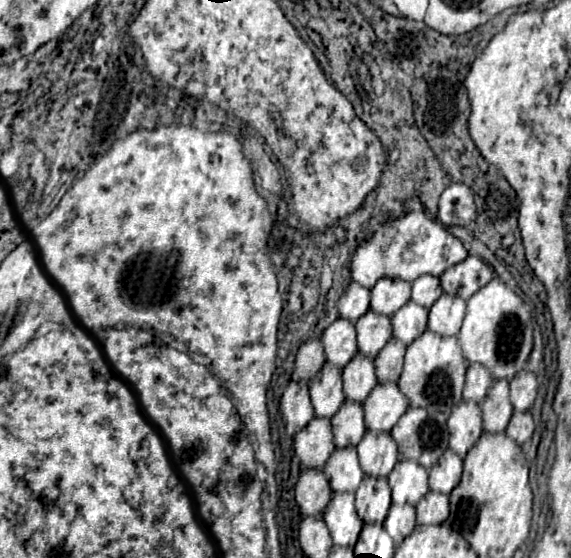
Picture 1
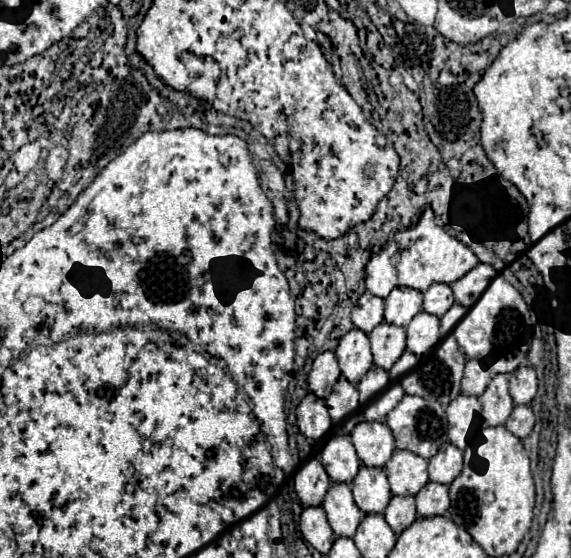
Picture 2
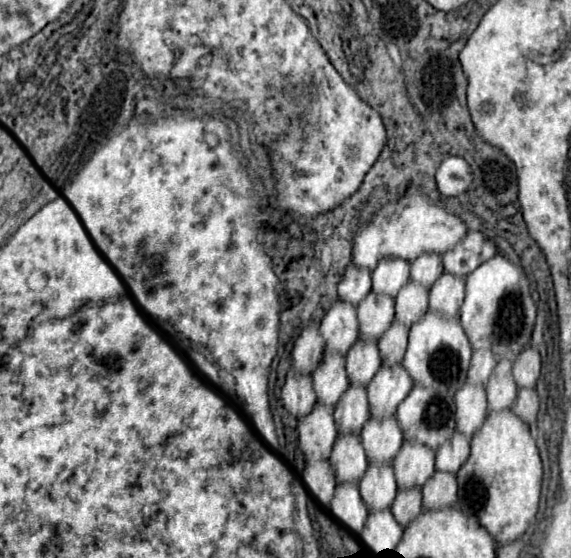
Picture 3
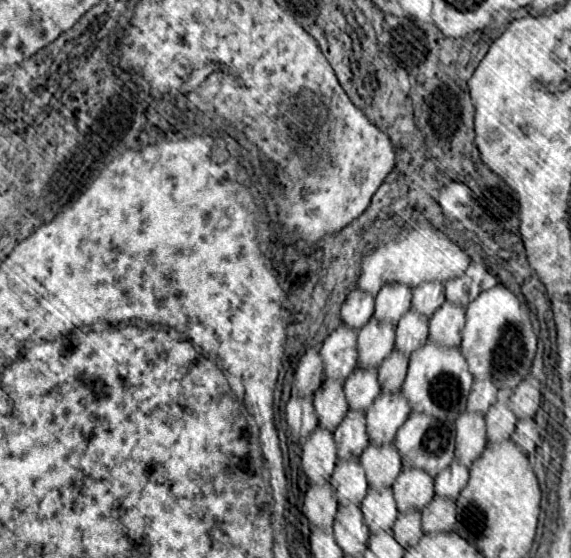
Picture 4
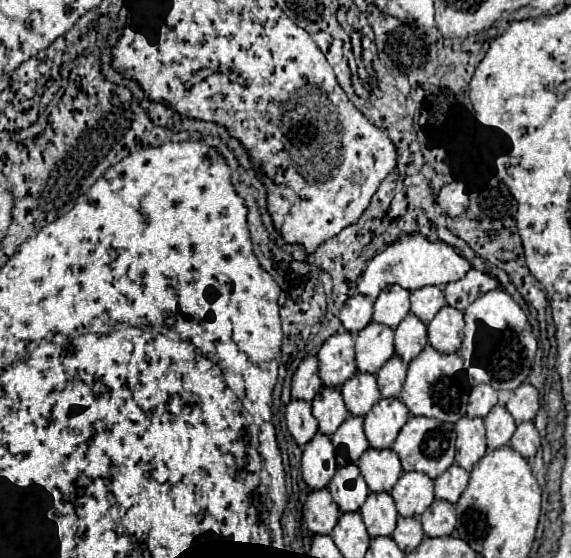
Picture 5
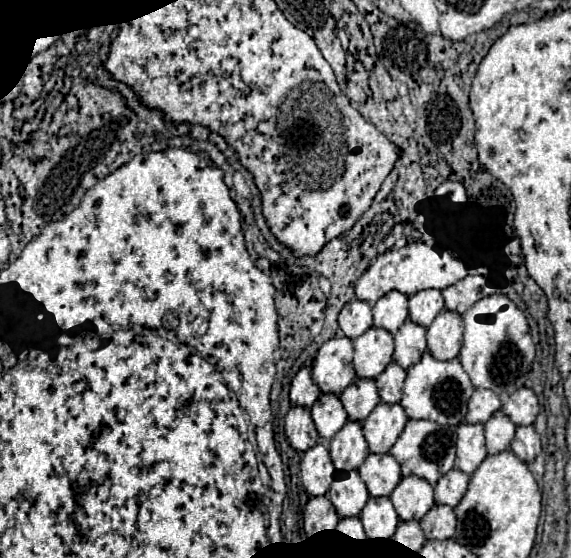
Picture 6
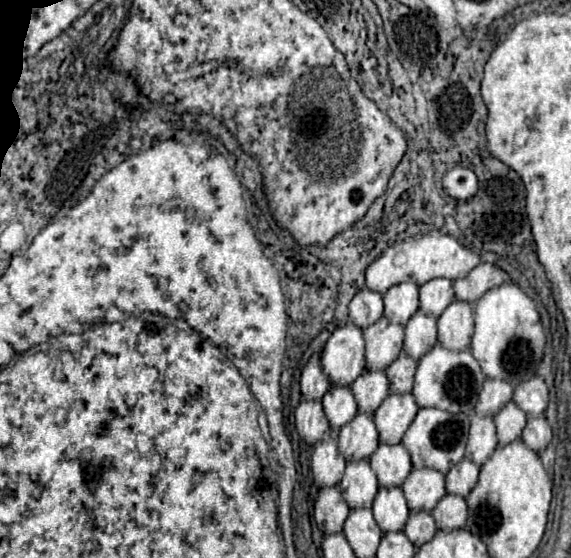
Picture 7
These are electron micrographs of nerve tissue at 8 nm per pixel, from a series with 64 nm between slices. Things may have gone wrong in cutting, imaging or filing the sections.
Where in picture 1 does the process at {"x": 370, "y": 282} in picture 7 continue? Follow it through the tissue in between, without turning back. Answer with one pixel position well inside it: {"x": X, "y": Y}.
{"x": 414, "y": 245}

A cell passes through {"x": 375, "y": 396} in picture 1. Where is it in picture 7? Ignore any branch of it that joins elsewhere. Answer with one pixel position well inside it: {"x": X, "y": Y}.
{"x": 393, "y": 418}

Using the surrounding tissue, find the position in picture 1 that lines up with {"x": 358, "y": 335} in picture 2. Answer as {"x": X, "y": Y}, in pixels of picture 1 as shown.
{"x": 343, "y": 326}

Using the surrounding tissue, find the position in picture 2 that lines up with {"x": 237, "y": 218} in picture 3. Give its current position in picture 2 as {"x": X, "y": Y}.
{"x": 250, "y": 237}

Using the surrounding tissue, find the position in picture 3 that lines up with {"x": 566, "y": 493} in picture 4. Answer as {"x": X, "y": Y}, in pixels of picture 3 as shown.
{"x": 569, "y": 466}

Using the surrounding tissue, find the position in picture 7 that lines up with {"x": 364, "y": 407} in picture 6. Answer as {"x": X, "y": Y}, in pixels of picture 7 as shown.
{"x": 375, "y": 394}

